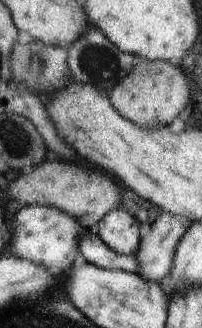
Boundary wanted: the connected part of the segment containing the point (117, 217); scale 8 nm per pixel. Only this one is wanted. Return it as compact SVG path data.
M115 209L102 219L97 229L99 238L105 242L109 248L129 256L136 254L139 246L139 222L133 220L126 209Z

